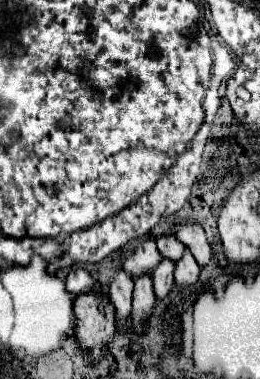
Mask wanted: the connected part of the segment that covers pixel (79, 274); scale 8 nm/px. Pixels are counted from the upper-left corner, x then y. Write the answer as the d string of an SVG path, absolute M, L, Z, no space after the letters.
M72 269L66 277L66 289L74 295L80 295L80 293L86 293L94 287L94 281L90 277L88 271L84 269Z

